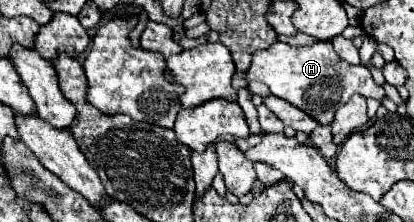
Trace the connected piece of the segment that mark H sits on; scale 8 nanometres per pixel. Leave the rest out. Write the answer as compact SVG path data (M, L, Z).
M275 42L267 50L253 52L245 80L259 80L267 84L271 94L301 108L319 124L329 124L337 108L343 106L353 94L363 94L365 98L375 98L379 102L385 98L383 88L375 84L369 68L351 66L341 60L331 42L317 42L313 46L289 46L285 42Z

